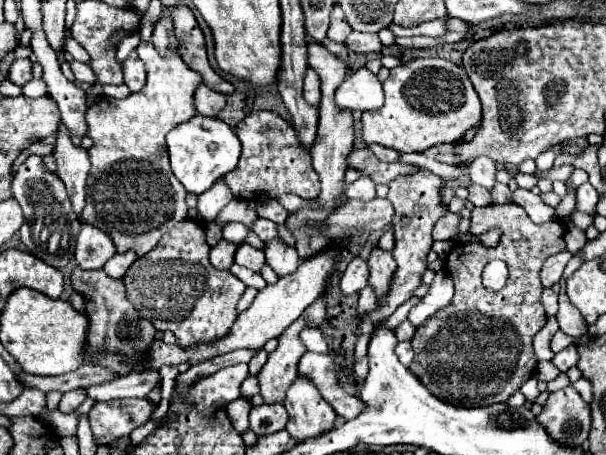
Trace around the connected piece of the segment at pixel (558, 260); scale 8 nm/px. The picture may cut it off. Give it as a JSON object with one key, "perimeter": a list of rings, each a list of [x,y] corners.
{"perimeter":[[[564,250],[564,252],[554,254],[552,258],[548,258],[544,262],[544,266],[542,266],[542,286],[544,288],[552,288],[562,278],[564,266],[568,264],[570,258],[572,258],[572,254],[568,250]]]}

